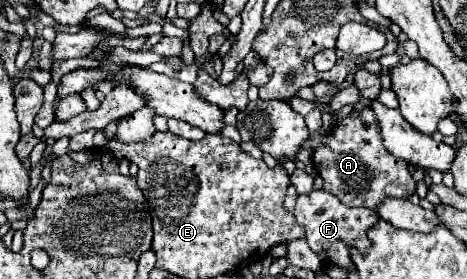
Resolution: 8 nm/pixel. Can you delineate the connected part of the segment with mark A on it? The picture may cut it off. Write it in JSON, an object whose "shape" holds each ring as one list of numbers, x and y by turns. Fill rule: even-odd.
{"shape":[[366,104,354,106,350,116,346,116,344,120,338,120,332,126,330,134,318,144,318,148,312,150,312,164,324,180,324,190,338,196,340,202,346,206,364,206,364,208,376,210,376,204,380,204,380,200,386,200,388,196,410,198,416,192,416,180,408,172,408,162,396,156,390,156,390,152,384,148,380,140,380,124,376,124,376,116,372,108]]}

